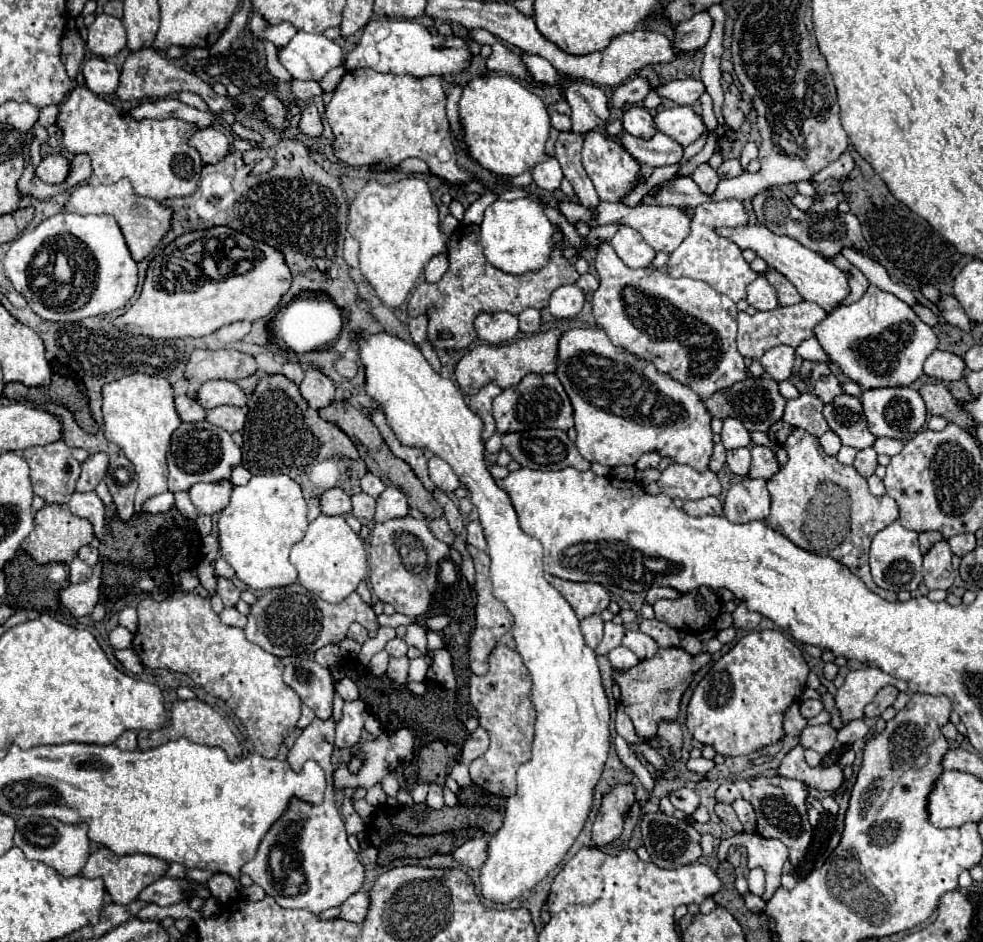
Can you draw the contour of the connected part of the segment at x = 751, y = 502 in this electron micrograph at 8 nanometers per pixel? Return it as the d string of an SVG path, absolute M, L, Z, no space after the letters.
M745 478L729 488L725 500L725 518L733 524L765 520L769 514L769 504L767 482L759 478Z

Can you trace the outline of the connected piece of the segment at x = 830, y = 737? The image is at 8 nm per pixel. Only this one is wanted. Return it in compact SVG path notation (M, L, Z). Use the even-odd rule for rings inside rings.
M821 724L821 726L807 726L801 736L799 744L803 748L811 748L819 754L827 754L835 748L837 744L837 730L831 728L831 724Z

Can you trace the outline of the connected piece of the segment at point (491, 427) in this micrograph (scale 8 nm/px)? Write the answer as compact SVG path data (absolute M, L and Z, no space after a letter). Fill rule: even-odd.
M489 384L485 386L483 390L479 390L477 394L473 394L469 398L469 408L479 414L479 418L485 422L485 430L483 430L483 440L489 440L493 434L495 434L495 420L493 420L493 414L491 414L491 402L495 396L499 396L503 390L495 384Z

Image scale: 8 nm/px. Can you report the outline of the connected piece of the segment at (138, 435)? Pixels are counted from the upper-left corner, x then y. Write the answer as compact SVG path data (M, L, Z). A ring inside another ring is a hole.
M131 374L119 382L103 386L103 424L105 438L117 444L137 472L137 494L135 510L143 512L145 500L167 490L167 462L165 454L169 450L171 434L181 426L181 418L175 410L173 388L165 378Z

